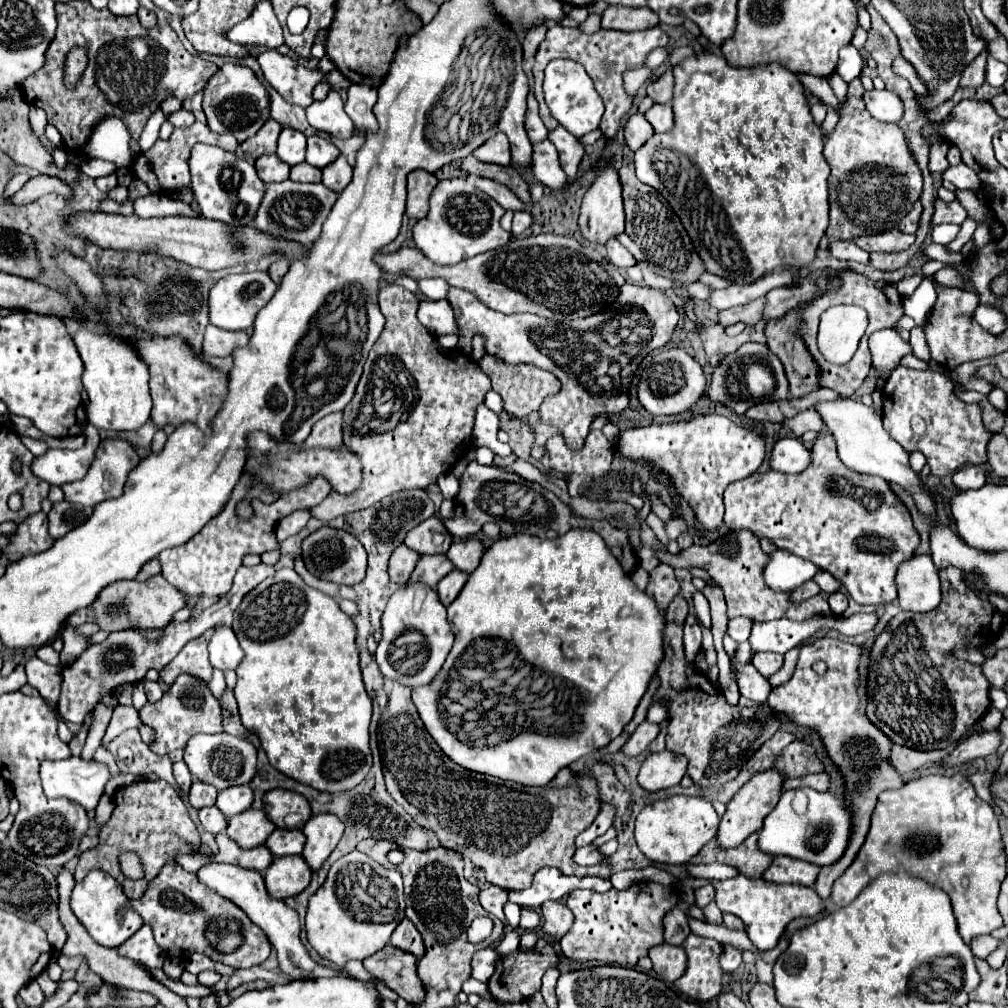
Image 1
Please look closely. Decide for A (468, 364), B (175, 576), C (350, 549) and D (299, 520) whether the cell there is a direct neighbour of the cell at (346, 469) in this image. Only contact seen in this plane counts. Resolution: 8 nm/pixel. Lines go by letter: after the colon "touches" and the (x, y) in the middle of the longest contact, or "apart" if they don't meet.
A: touches (361, 472)
B: touches (308, 481)
C: apart
D: apart

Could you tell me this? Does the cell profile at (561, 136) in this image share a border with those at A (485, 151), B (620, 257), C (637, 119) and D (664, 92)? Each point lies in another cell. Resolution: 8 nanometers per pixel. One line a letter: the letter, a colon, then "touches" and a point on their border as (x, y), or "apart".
A: apart
B: apart
C: apart
D: apart

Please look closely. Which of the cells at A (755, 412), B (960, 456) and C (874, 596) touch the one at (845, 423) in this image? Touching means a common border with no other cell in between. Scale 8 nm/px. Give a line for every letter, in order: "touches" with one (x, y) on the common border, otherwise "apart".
A: apart
B: touches (893, 437)
C: touches (852, 469)

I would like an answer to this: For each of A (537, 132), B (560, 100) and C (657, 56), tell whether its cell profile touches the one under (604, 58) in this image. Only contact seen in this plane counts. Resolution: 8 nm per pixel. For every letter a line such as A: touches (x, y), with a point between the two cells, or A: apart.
A: touches (538, 112)
B: touches (587, 75)
C: touches (650, 52)

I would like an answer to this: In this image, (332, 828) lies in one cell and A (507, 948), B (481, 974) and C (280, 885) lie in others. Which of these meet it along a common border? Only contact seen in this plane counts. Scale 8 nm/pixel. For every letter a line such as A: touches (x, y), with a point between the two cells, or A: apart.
A: apart
B: apart
C: touches (306, 862)

